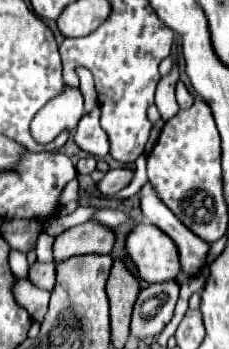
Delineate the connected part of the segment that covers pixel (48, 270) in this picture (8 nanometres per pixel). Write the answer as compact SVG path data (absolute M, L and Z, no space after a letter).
M35 262L29 266L29 280L33 284L37 284L39 288L45 290L53 290L55 286L55 264L47 264L47 262Z

